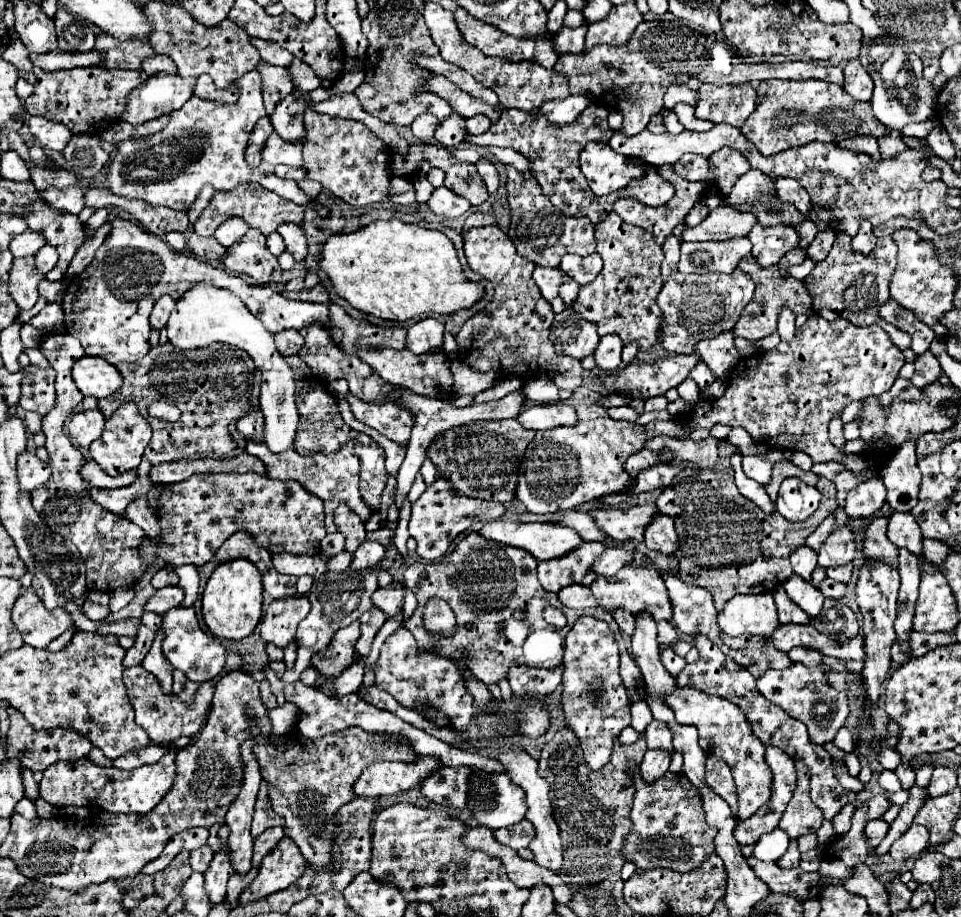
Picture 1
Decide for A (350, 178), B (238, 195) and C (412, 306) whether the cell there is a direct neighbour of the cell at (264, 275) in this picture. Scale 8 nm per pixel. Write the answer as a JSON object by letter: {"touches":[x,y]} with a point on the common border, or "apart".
{"A":"apart","B":{"touches":[258,230]},"C":"apart"}

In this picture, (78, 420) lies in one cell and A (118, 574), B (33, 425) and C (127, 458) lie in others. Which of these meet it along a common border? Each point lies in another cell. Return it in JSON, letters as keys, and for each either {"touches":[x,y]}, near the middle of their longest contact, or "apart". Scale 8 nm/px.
{"A":{"touches":[67,433]},"B":"apart","C":{"touches":[100,433]}}

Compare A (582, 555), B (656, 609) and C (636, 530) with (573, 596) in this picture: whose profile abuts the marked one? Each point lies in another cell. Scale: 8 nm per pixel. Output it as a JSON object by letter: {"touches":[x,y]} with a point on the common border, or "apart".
{"A":{"touches":[566,586]},"B":{"touches":[593,596]},"C":"apart"}

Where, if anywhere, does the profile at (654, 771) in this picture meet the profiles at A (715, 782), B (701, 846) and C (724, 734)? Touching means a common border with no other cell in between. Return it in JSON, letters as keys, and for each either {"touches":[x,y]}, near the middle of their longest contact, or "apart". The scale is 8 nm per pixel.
{"A":"apart","B":{"touches":[644,781]},"C":"apart"}

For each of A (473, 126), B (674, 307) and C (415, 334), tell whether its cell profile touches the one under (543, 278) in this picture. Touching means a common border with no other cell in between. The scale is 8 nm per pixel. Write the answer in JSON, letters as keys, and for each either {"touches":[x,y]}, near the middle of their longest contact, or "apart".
{"A":"apart","B":"apart","C":"apart"}

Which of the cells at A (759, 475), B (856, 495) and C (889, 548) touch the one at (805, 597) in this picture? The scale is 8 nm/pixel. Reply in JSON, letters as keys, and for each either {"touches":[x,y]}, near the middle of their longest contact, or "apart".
{"A":"apart","B":"apart","C":"apart"}

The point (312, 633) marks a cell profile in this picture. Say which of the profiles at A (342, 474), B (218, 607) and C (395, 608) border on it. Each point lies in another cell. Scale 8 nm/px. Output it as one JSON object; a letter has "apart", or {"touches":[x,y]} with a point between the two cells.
{"A":"apart","B":"apart","C":{"touches":[372,595]}}

